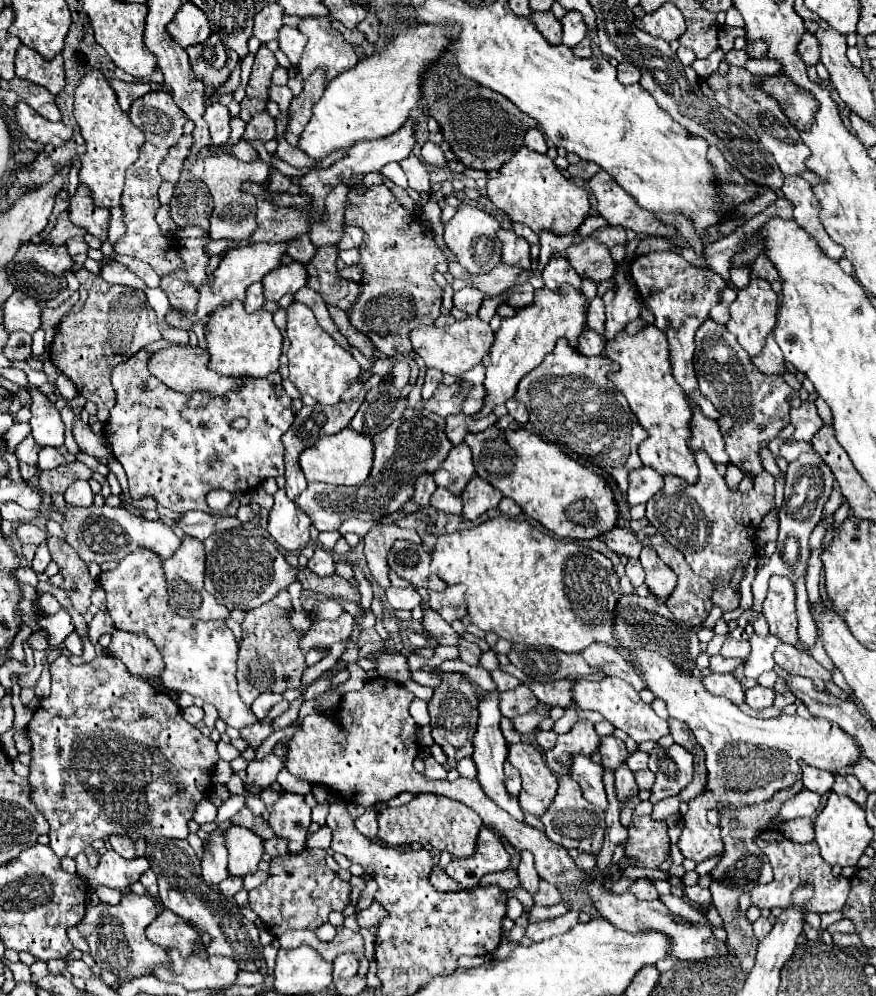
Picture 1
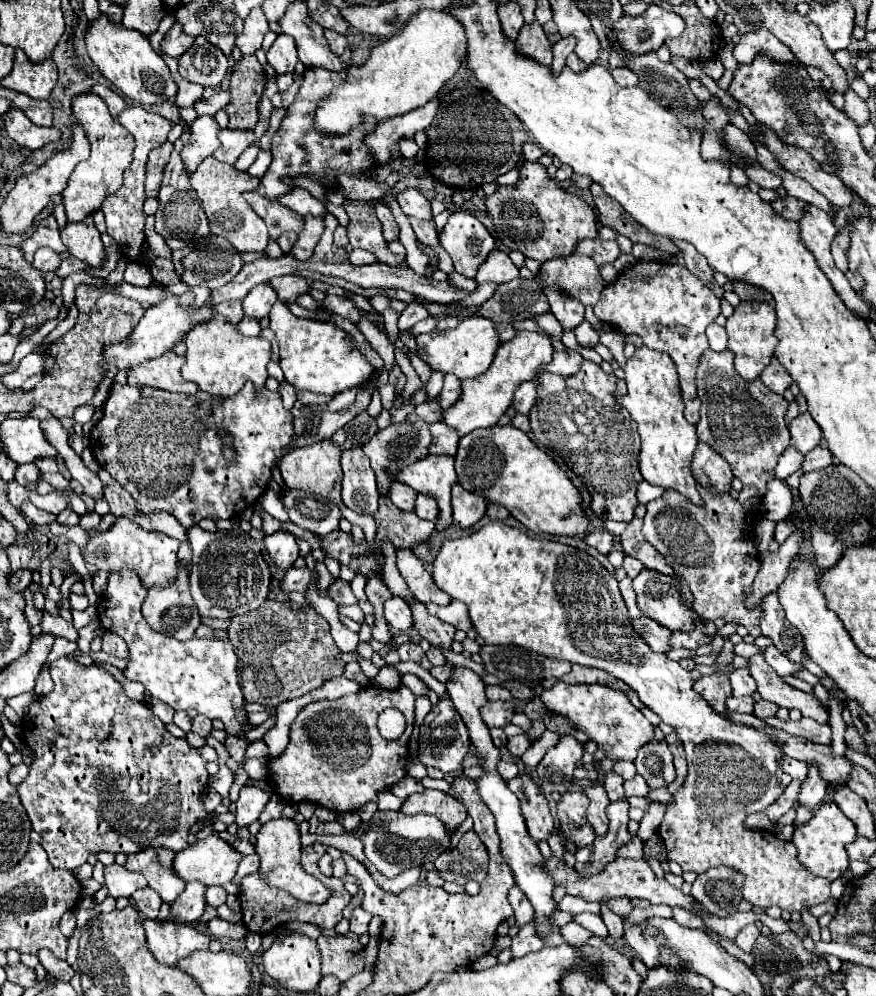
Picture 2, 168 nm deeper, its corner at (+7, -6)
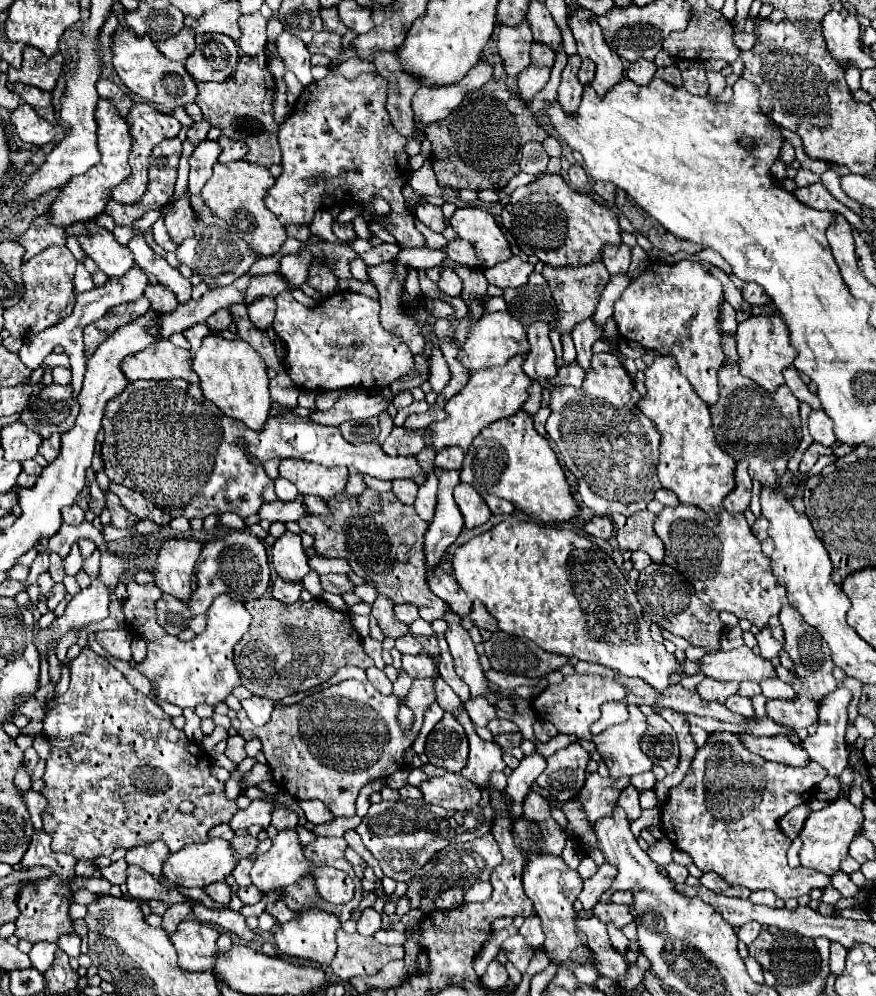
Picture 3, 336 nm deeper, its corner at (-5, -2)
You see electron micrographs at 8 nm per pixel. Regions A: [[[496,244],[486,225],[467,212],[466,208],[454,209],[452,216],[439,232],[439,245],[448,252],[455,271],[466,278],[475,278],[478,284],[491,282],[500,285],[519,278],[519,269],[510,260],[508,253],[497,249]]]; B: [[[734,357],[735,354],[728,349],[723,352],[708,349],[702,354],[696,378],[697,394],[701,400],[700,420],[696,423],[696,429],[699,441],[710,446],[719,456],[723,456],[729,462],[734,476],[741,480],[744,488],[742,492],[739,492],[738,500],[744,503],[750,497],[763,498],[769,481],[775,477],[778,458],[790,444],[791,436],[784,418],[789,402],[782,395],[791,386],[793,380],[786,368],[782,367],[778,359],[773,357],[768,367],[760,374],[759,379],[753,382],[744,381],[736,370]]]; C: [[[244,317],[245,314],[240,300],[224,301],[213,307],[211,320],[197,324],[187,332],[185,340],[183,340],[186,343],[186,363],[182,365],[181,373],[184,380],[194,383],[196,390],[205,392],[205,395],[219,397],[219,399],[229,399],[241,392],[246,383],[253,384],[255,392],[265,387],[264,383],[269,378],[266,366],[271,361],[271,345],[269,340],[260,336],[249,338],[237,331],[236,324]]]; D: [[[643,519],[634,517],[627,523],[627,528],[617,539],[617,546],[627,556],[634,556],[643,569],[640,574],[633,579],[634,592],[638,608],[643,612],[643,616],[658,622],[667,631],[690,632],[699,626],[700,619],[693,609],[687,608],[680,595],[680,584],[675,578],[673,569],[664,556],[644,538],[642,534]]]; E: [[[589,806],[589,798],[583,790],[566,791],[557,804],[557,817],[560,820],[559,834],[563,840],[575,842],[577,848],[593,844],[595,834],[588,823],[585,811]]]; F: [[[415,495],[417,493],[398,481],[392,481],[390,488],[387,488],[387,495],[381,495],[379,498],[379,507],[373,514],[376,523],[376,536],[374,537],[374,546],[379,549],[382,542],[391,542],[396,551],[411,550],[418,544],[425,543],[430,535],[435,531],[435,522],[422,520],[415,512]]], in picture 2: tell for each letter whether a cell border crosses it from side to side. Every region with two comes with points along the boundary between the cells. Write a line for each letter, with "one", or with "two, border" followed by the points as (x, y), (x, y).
A: two, border (497, 249), (494, 249), (479, 264), (475, 277)
B: two, border (758, 379), (770, 388), (781, 396)
C: two, border (213, 315), (218, 314), (235, 325)
D: two, border (643, 567), (645, 566), (674, 577)
E: one
F: two, border (387, 495), (395, 506), (412, 512)

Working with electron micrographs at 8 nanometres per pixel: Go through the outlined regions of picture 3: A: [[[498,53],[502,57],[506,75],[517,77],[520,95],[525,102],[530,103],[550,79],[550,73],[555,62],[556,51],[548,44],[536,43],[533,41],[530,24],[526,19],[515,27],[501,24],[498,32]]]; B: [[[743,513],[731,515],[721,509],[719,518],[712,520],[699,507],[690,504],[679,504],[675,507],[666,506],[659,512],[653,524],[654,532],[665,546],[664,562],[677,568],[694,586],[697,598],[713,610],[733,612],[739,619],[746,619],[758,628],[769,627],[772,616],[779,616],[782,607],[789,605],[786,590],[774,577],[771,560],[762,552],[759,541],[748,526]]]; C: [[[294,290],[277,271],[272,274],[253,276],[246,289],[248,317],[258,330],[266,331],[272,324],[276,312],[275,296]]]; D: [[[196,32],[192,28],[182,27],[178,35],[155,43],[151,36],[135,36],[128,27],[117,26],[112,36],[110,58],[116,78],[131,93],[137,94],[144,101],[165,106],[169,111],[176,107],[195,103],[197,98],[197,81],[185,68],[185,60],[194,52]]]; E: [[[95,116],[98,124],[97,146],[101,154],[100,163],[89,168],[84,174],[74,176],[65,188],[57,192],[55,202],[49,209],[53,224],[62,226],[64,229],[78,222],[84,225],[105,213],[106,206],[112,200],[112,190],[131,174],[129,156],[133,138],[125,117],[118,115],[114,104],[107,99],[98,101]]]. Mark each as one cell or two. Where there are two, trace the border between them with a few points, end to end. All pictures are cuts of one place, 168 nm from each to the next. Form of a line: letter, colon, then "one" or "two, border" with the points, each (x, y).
A: two, border (533, 41), (529, 48), (527, 66), (517, 74), (517, 77)
B: one
C: two, border (274, 297), (263, 295), (247, 304)
D: two, border (156, 43), (157, 48), (168, 58), (184, 63)
E: one

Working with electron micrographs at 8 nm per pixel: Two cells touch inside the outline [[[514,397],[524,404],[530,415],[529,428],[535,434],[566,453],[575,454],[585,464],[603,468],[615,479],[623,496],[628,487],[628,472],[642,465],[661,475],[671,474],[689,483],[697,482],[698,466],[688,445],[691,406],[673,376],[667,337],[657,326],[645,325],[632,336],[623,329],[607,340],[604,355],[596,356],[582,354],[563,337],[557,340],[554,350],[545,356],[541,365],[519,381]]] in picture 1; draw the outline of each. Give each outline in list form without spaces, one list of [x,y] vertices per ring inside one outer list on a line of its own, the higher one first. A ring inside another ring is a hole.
[[[645,325],[632,336],[623,329],[612,340],[607,340],[604,356],[618,364],[617,370],[608,372],[607,379],[625,396],[641,428],[648,433],[637,450],[642,465],[661,475],[671,474],[689,483],[697,482],[698,466],[688,445],[691,406],[673,376],[666,335],[654,325]]]
[[[563,337],[557,340],[554,350],[545,356],[541,365],[519,381],[514,397],[524,404],[530,415],[529,428],[535,434],[566,453],[575,454],[585,464],[603,468],[615,479],[624,496],[628,472],[642,466],[637,450],[648,433],[641,428],[625,396],[607,379],[608,372],[617,369],[618,364],[613,360],[604,355],[586,356]]]

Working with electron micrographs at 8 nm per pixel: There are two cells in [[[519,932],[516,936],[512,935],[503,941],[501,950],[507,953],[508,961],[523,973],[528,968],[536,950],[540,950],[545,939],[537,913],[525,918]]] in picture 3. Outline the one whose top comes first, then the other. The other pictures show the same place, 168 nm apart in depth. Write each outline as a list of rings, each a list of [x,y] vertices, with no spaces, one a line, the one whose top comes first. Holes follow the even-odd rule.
[[[537,913],[525,918],[524,923],[519,928],[519,932],[523,939],[526,939],[526,942],[530,944],[530,947],[540,947],[544,943],[545,936]]]
[[[516,934],[516,936],[512,935],[502,942],[501,950],[507,953],[508,961],[523,973],[528,968],[532,956],[536,950],[540,950],[540,947],[530,947],[522,935]]]

